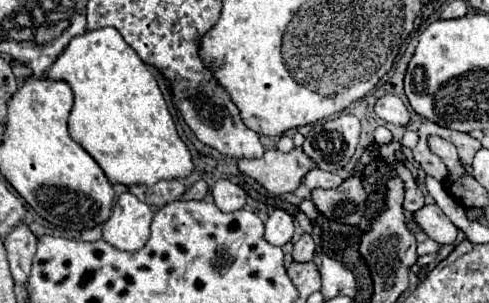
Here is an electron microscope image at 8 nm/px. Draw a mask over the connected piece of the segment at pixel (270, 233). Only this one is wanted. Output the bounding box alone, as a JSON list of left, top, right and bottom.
[265,209,293,247]

